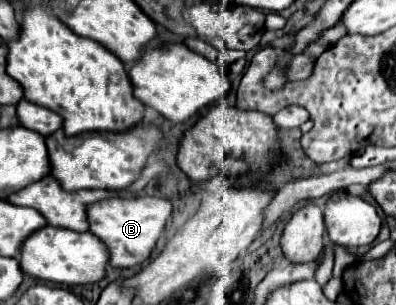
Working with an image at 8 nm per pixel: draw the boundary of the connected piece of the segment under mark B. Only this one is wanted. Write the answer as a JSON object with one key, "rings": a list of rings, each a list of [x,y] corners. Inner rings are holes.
{"rings":[[[137,197],[137,199],[109,199],[99,201],[97,205],[89,205],[89,223],[91,233],[97,235],[109,247],[109,263],[113,267],[131,269],[145,263],[157,241],[163,237],[175,213],[175,205],[169,199],[161,197]]]}

